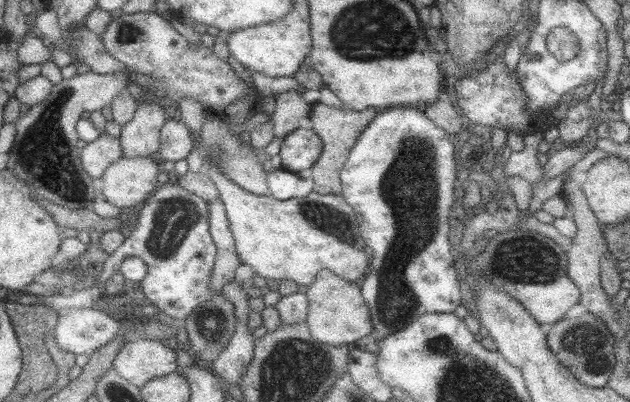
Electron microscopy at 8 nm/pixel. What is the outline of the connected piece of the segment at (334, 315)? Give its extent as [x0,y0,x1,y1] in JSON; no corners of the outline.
[305,269,372,345]

